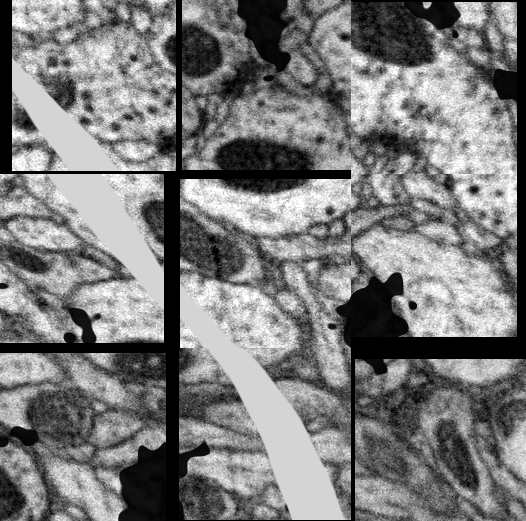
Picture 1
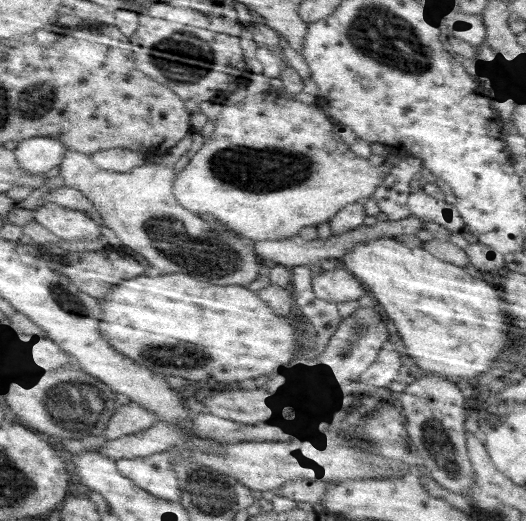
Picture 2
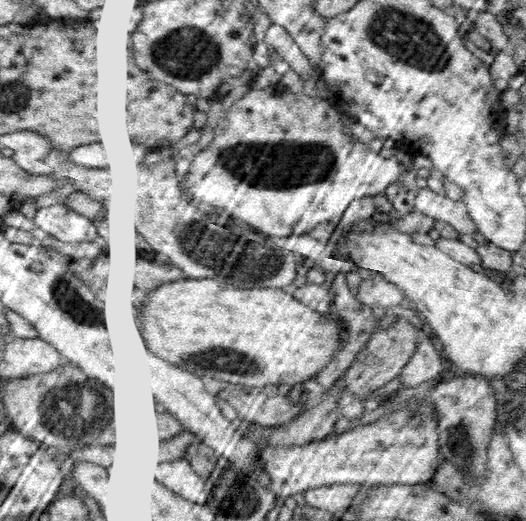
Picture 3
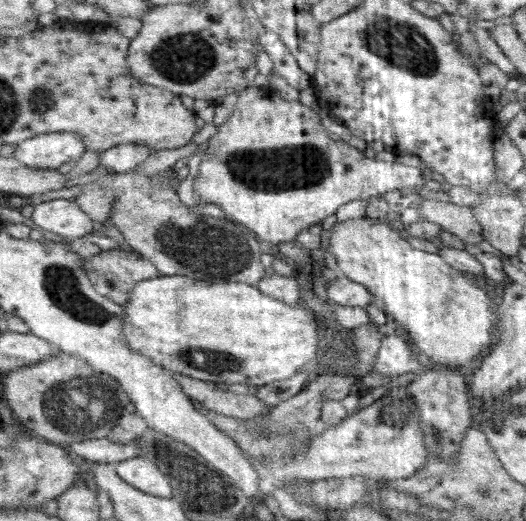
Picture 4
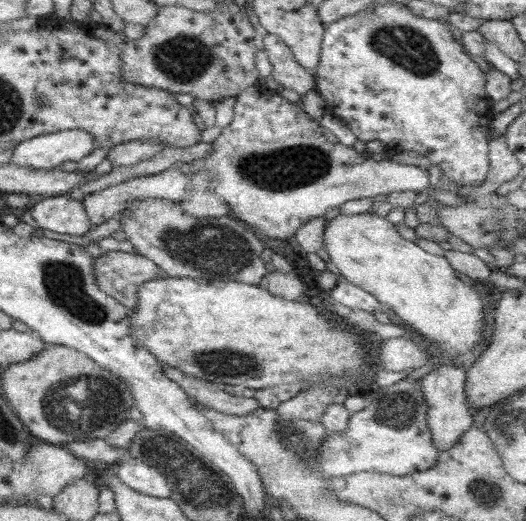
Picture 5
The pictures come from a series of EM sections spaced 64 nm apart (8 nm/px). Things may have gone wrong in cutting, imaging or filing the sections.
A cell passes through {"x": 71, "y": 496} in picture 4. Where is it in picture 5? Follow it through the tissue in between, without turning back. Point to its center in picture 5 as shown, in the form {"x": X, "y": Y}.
{"x": 79, "y": 501}

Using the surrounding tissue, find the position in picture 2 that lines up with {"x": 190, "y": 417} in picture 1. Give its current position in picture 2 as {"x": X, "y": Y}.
{"x": 198, "y": 412}

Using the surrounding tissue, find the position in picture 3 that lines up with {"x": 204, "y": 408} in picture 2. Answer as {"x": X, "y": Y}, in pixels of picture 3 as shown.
{"x": 234, "y": 412}

